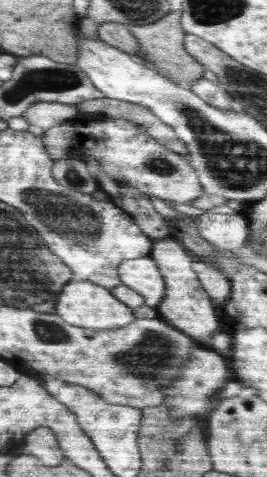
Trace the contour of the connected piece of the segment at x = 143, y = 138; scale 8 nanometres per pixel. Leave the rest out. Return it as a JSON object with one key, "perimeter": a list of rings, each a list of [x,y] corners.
{"perimeter":[[[79,113],[73,117],[73,137],[69,144],[71,158],[94,158],[104,174],[119,184],[127,184],[146,196],[184,204],[204,194],[196,170],[187,158],[168,150],[146,131],[138,131],[138,125],[120,118],[98,118]]]}

